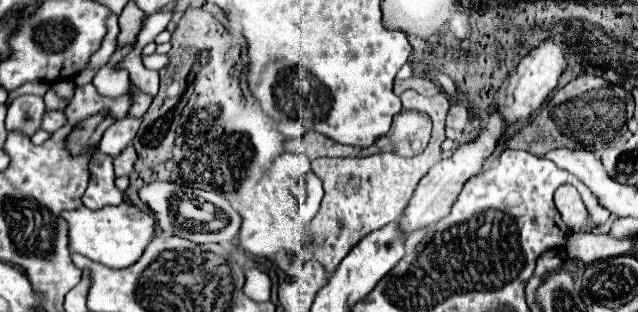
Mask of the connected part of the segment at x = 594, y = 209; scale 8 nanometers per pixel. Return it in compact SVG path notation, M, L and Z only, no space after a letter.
M578 181L578 191L582 191L582 201L584 201L586 211L588 211L588 221L590 221L592 225L602 225L602 223L606 223L608 217L610 217L610 213L600 207L600 203L596 201L596 197L594 197L594 195L586 189L586 185L582 185L580 181Z

